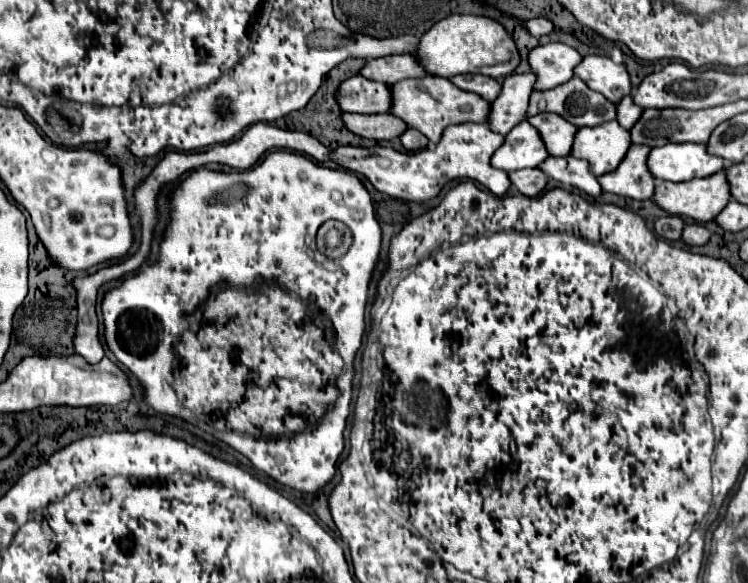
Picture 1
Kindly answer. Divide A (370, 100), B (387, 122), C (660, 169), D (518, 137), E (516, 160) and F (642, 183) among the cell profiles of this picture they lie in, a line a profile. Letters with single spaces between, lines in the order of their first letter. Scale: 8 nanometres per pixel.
A
B
C
D E
F

